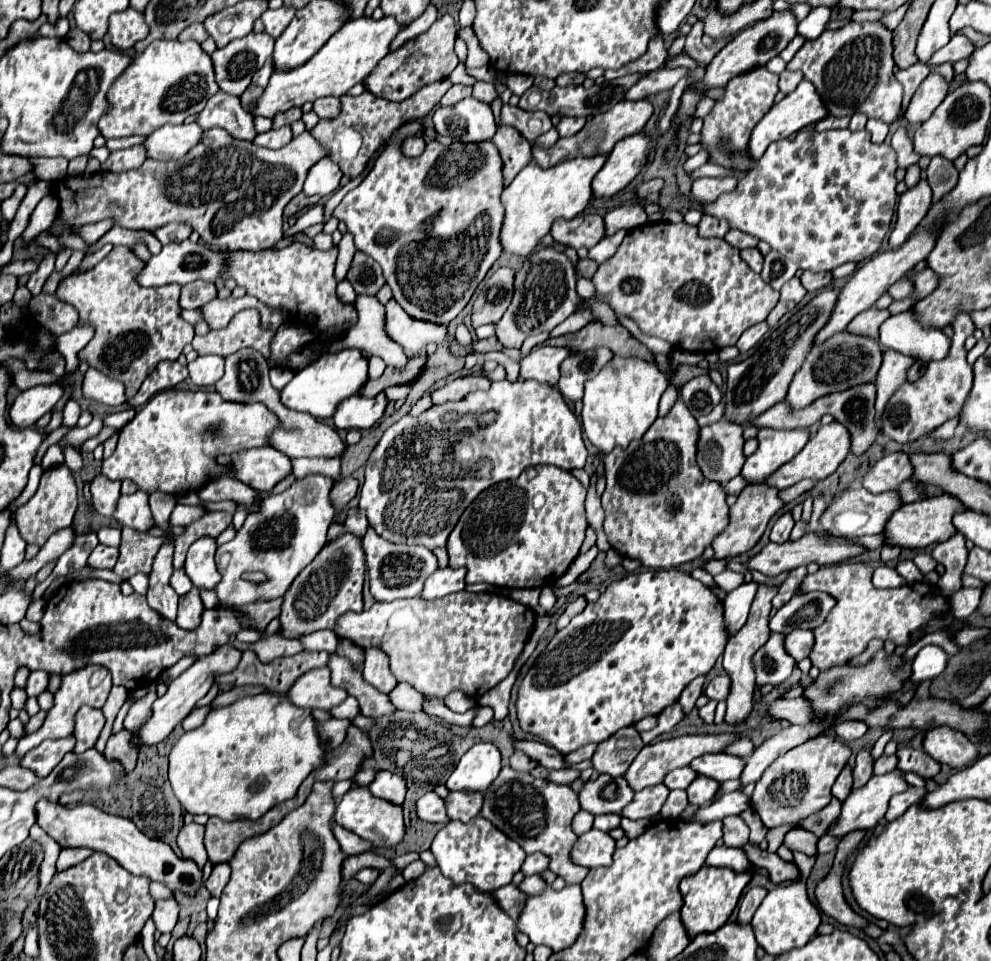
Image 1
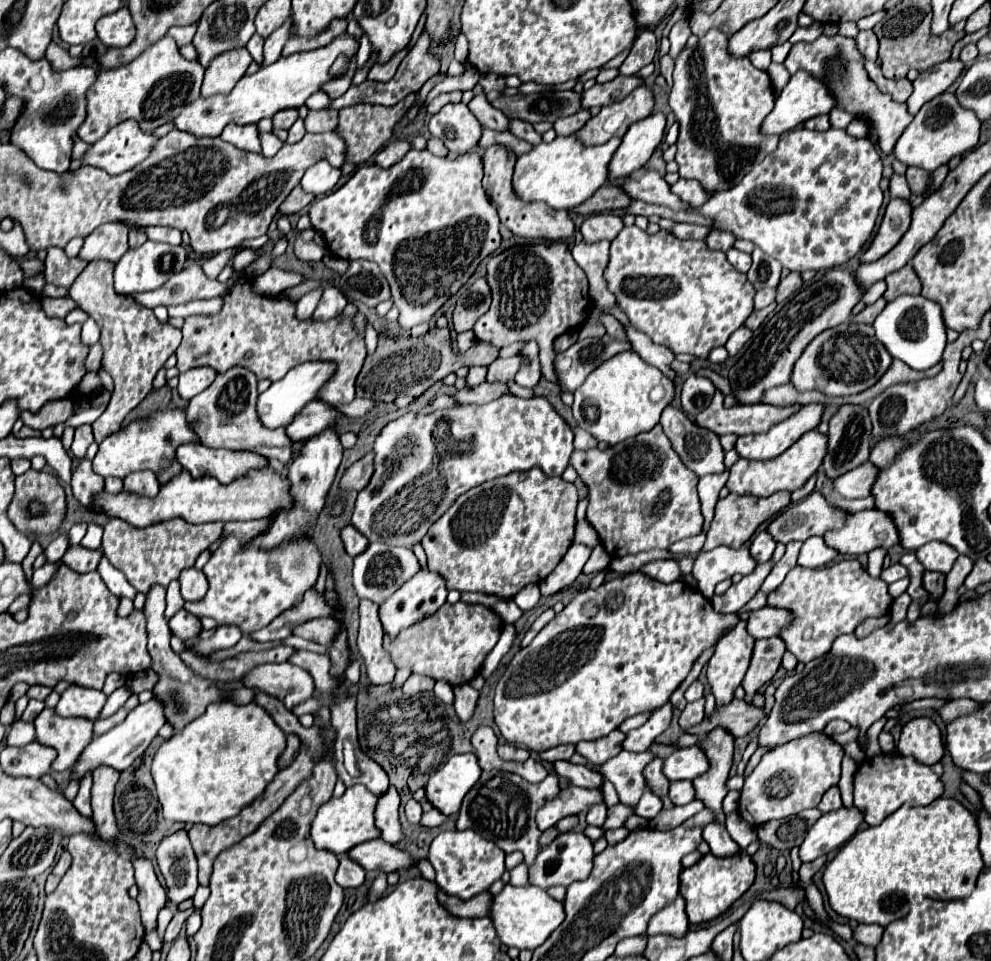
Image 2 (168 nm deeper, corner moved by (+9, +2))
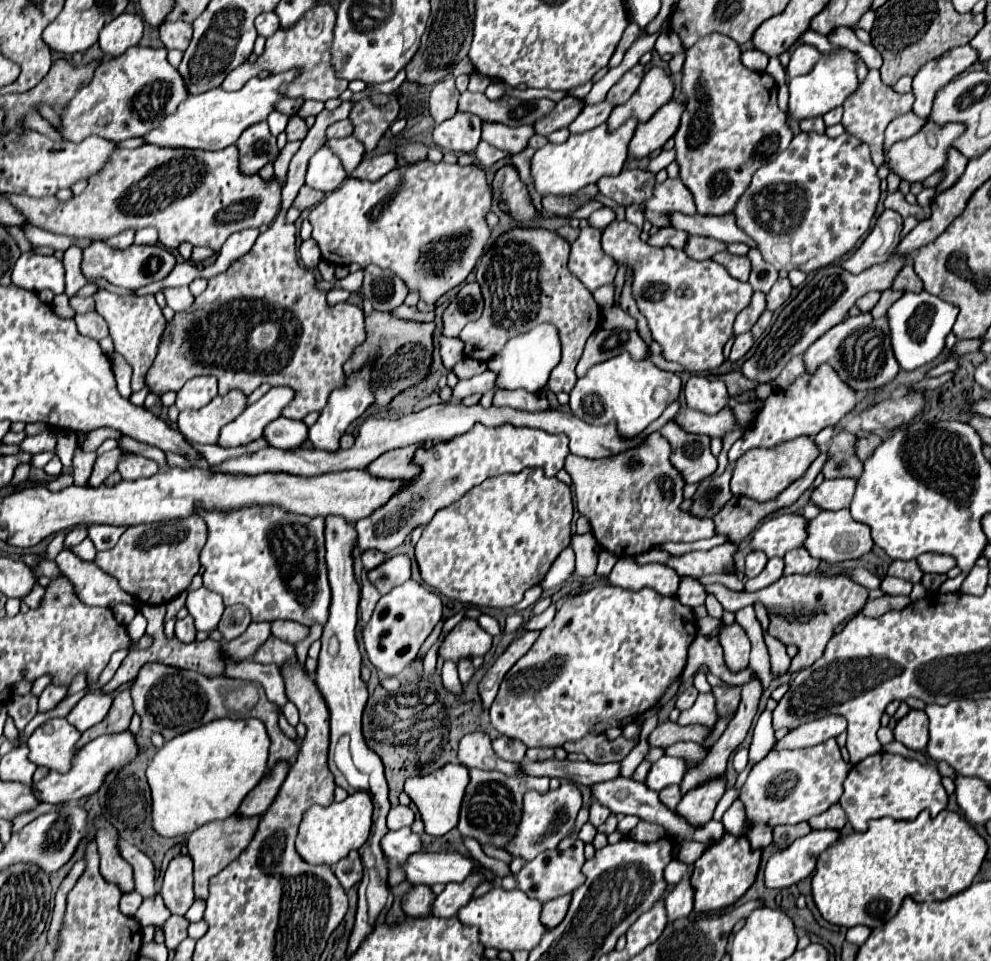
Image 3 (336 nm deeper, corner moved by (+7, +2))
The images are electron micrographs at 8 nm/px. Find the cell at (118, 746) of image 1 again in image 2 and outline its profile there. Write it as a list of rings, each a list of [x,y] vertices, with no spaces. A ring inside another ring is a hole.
[[[99,767],[93,773],[91,787],[91,807],[93,807],[93,823],[97,827],[97,835],[103,841],[115,843],[119,841],[119,829],[113,815],[113,795],[119,773],[111,767]]]

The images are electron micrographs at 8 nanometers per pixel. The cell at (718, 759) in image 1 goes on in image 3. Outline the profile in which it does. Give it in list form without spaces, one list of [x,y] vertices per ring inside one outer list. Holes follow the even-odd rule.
[[[663,755],[659,761],[655,761],[651,765],[651,771],[647,775],[645,785],[655,789],[655,791],[661,791],[669,785],[679,785],[683,781],[685,773],[687,773],[687,761],[685,759]]]

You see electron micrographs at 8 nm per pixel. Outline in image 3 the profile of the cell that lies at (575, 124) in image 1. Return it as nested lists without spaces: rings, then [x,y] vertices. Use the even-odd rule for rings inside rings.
[[[607,101],[597,103],[597,105],[587,105],[579,113],[579,117],[569,125],[569,133],[583,133],[587,129],[593,129],[593,127],[605,123],[605,119],[611,113],[611,109],[613,109],[613,105],[607,103]]]

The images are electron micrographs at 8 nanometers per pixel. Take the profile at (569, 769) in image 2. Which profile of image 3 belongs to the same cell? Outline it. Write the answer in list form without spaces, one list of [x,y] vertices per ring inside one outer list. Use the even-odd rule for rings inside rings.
[[[619,777],[619,779],[611,779],[611,781],[605,781],[605,783],[595,783],[591,785],[591,795],[595,801],[599,801],[601,805],[605,805],[607,809],[611,809],[611,813],[623,813],[623,815],[637,815],[641,817],[643,821],[649,821],[649,823],[657,823],[661,827],[665,827],[665,831],[669,835],[673,835],[675,839],[695,839],[703,845],[713,845],[717,843],[723,835],[725,835],[725,829],[723,829],[723,823],[721,821],[707,821],[705,825],[701,827],[695,827],[691,823],[687,823],[687,819],[683,815],[677,815],[677,811],[665,807],[661,801],[659,801],[659,793],[645,787],[645,783],[639,783],[635,779],[625,779],[625,777]]]

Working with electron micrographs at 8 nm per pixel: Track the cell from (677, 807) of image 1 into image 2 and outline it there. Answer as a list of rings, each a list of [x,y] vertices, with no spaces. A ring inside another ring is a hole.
[[[645,791],[645,795],[641,797],[641,801],[637,803],[637,809],[635,809],[635,815],[643,817],[643,819],[653,819],[659,811],[663,809],[661,805],[661,799],[657,795],[653,795],[651,791]]]

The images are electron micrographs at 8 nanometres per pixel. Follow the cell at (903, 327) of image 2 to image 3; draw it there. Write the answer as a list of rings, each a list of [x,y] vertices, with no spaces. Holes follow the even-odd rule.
[[[903,293],[899,301],[893,303],[887,311],[889,319],[889,331],[891,331],[891,345],[897,363],[905,371],[913,371],[917,367],[923,367],[931,363],[935,357],[939,357],[945,349],[945,337],[951,333],[951,327],[957,317],[957,307],[927,293]]]

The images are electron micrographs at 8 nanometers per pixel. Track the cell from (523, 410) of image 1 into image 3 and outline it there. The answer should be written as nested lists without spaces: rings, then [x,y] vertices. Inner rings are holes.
[[[475,423],[473,429],[449,441],[441,441],[429,449],[419,447],[411,463],[421,467],[421,473],[405,483],[385,505],[355,523],[359,549],[379,549],[383,553],[389,553],[397,549],[415,527],[427,525],[439,507],[461,499],[465,491],[483,483],[487,477],[519,473],[527,467],[541,467],[547,477],[555,477],[557,471],[563,469],[567,455],[567,435],[547,433],[533,427],[517,427],[511,423],[503,423],[497,427]]]

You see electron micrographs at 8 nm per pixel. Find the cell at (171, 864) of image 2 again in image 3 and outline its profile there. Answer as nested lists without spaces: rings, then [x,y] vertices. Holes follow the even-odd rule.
[[[185,853],[175,855],[165,871],[161,897],[165,907],[175,915],[185,915],[195,901],[193,891],[193,859]]]

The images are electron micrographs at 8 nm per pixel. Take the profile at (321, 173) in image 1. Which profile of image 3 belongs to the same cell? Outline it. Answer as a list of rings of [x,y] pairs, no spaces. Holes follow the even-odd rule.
[[[321,147],[311,157],[309,169],[307,169],[307,185],[309,187],[319,189],[323,193],[331,193],[341,185],[341,181],[345,177],[347,177],[347,173],[345,173],[343,165],[327,147]]]

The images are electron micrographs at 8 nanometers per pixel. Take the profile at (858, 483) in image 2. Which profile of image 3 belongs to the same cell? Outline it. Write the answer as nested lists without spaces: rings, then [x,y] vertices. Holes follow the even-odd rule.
[[[835,479],[835,481],[823,481],[819,487],[813,489],[811,501],[817,503],[825,511],[837,511],[847,509],[851,505],[853,493],[855,493],[857,479]]]

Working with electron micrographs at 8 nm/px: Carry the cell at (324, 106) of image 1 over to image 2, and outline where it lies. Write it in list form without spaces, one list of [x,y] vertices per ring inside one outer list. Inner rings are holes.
[[[321,109],[321,111],[309,111],[305,119],[305,127],[309,133],[325,133],[337,129],[337,111]]]

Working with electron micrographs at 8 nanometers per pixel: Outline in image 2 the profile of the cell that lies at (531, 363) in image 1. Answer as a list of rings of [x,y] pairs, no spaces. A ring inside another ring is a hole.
[[[517,355],[507,357],[507,359],[495,359],[489,367],[487,367],[487,383],[507,383],[515,377],[515,371],[521,367],[521,359]]]

